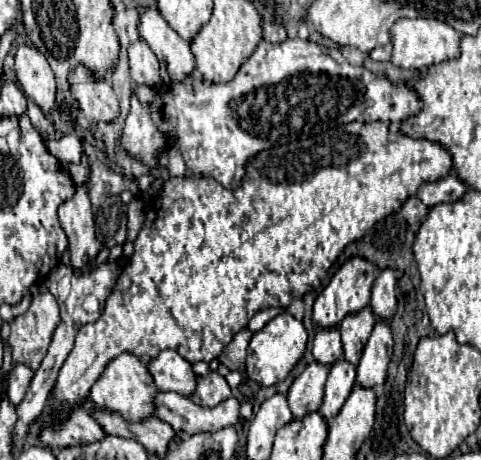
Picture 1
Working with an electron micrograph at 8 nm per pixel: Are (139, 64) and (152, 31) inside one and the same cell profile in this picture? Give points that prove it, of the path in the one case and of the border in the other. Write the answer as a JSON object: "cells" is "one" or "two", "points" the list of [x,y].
{"cells":"two","points":[[141,39],[144,40],[144,42],[146,42],[148,46],[150,46],[152,52],[154,52],[160,64]]}

